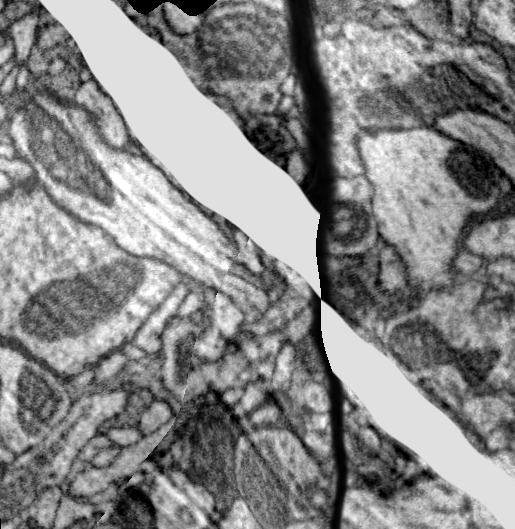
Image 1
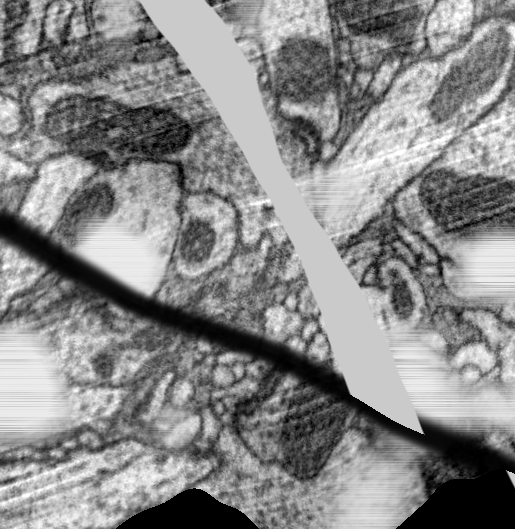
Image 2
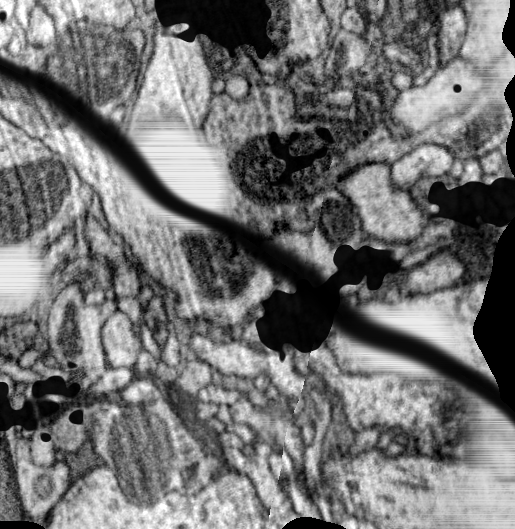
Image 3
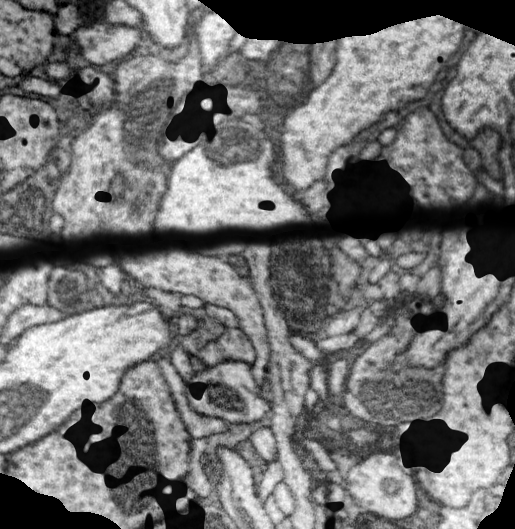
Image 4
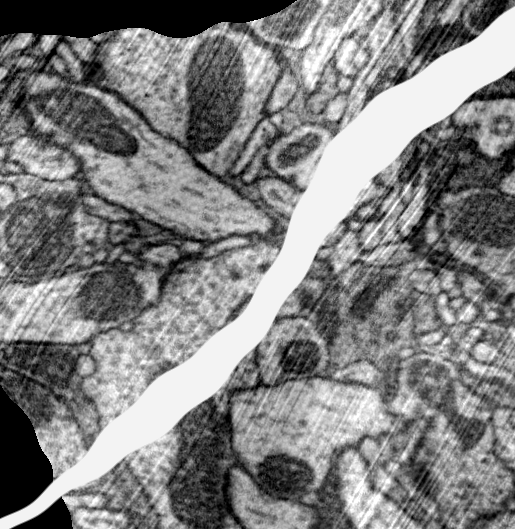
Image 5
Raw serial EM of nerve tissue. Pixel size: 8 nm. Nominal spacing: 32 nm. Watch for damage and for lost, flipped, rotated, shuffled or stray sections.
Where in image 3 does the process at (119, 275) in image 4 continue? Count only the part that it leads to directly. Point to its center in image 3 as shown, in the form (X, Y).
(174, 99)

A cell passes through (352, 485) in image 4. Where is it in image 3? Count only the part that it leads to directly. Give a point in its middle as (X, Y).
(39, 488)

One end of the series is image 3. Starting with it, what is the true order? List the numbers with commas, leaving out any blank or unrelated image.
3, 2, 5, 1, 4

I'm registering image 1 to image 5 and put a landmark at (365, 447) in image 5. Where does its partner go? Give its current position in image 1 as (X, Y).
(469, 258)

